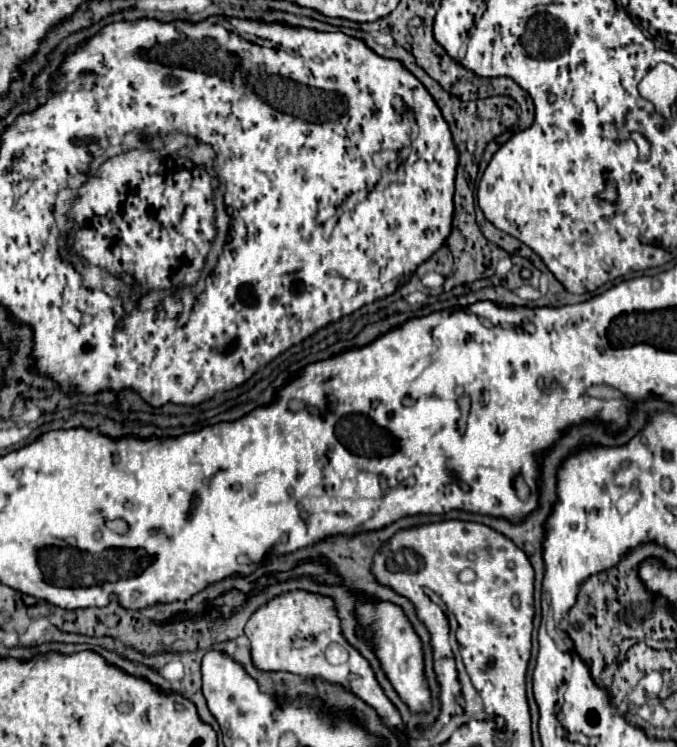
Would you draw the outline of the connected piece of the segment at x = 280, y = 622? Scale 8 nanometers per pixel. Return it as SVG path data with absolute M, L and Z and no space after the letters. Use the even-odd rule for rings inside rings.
M290 591L290 593L284 593L284 595L278 595L278 597L276 597L276 599L274 599L274 601L270 601L270 603L268 603L268 605L264 605L264 607L260 607L260 609L258 609L258 611L256 611L256 613L254 613L254 615L252 615L252 617L250 617L250 619L248 619L248 622L246 623L246 627L244 627L244 633L246 633L246 637L248 637L248 639L250 639L250 655L252 655L252 663L254 663L254 665L256 665L256 669L260 669L260 671L270 671L270 673L272 673L272 671L288 671L288 673L294 673L294 675L300 675L300 677L306 677L306 679L320 679L320 677L322 677L322 679L324 679L324 681L328 681L328 683L332 683L332 685L342 685L342 687L348 687L348 689L350 689L350 691L352 691L352 693L354 693L354 695L356 695L356 697L360 697L360 699L362 699L362 701L364 701L364 703L368 703L368 705L370 705L370 707L374 707L374 709L376 709L376 711L378 711L378 715L380 715L380 717L382 717L382 723L384 723L386 725L397 725L399 727L400 727L400 725L403 725L403 721L402 721L402 718L400 716L399 711L396 711L396 709L394 709L394 707L392 707L392 703L390 703L390 701L388 701L388 699L386 699L386 695L384 695L384 693L382 693L382 689L380 689L380 685L378 685L378 683L376 683L376 679L374 679L374 673L372 673L372 669L370 669L370 665L368 665L368 661L366 661L366 659L364 659L364 657L362 657L362 655L360 655L360 653L358 653L358 651L356 651L356 649L352 649L352 647L350 647L350 645L348 645L348 643L346 643L346 641L344 641L344 637L342 637L342 631L340 631L340 619L338 619L338 615L336 615L336 611L334 611L334 603L332 603L332 601L330 601L330 599L328 599L328 597L320 597L320 595L312 595L312 593L304 593L304 591ZM330 643L342 643L342 645L344 645L344 647L350 647L350 649L348 649L348 653L349 653L348 661L346 661L346 663L344 663L344 665L332 665L325 658L326 657L325 651L326 651L326 649L328 649L328 645L330 645Z

